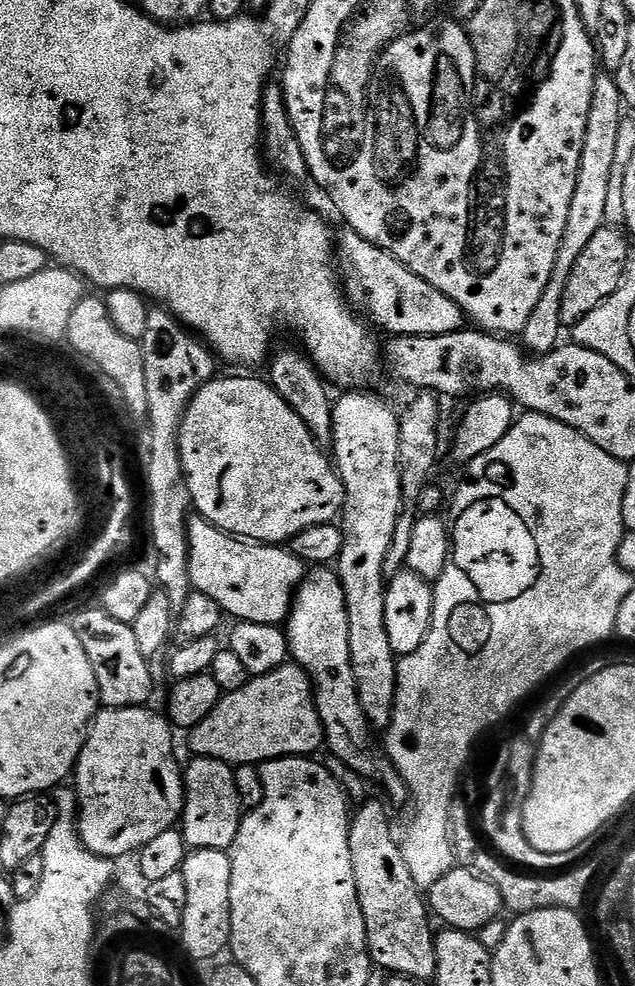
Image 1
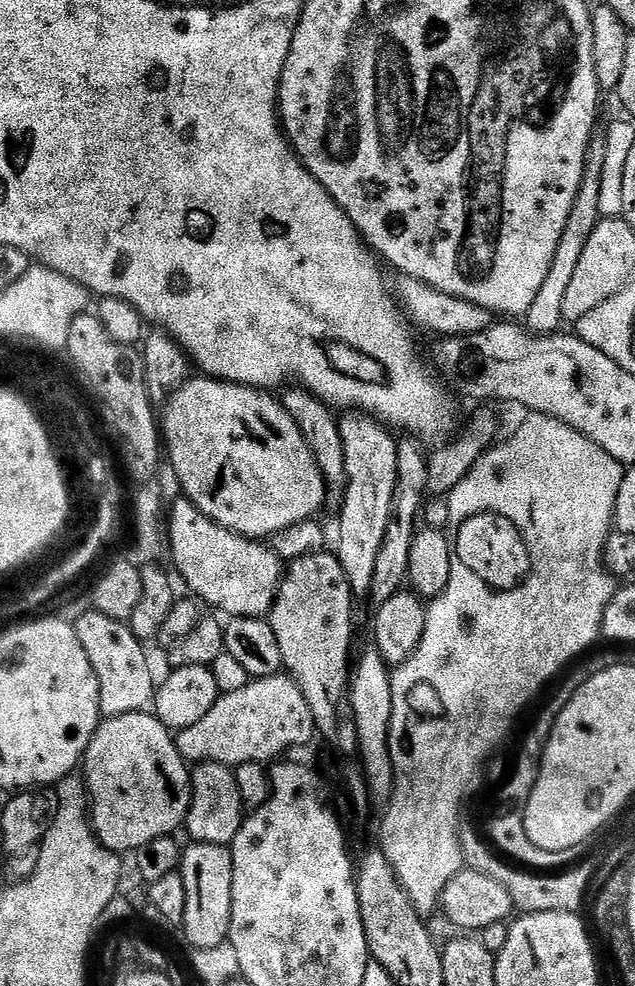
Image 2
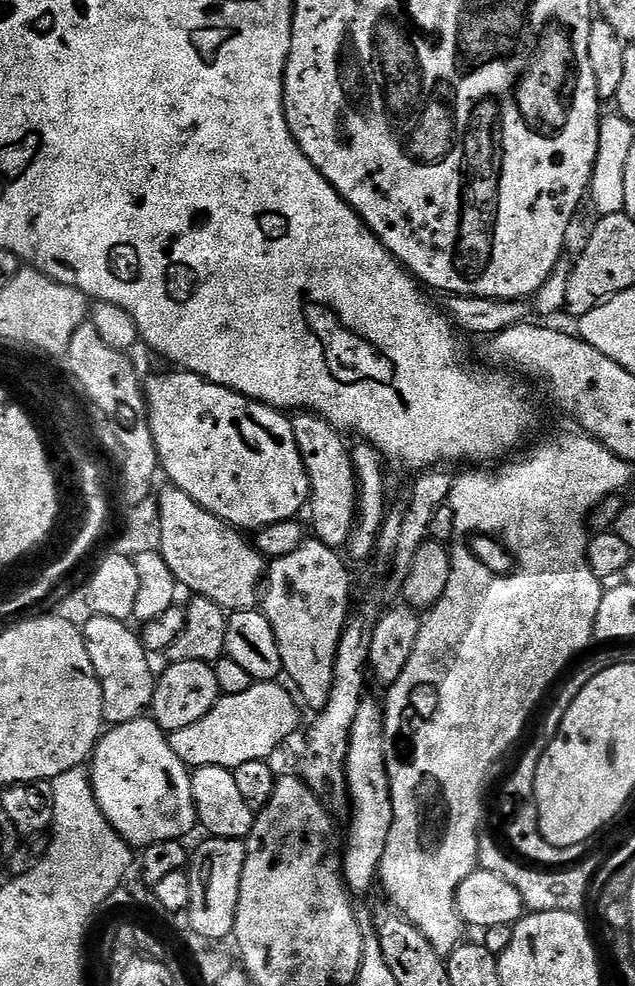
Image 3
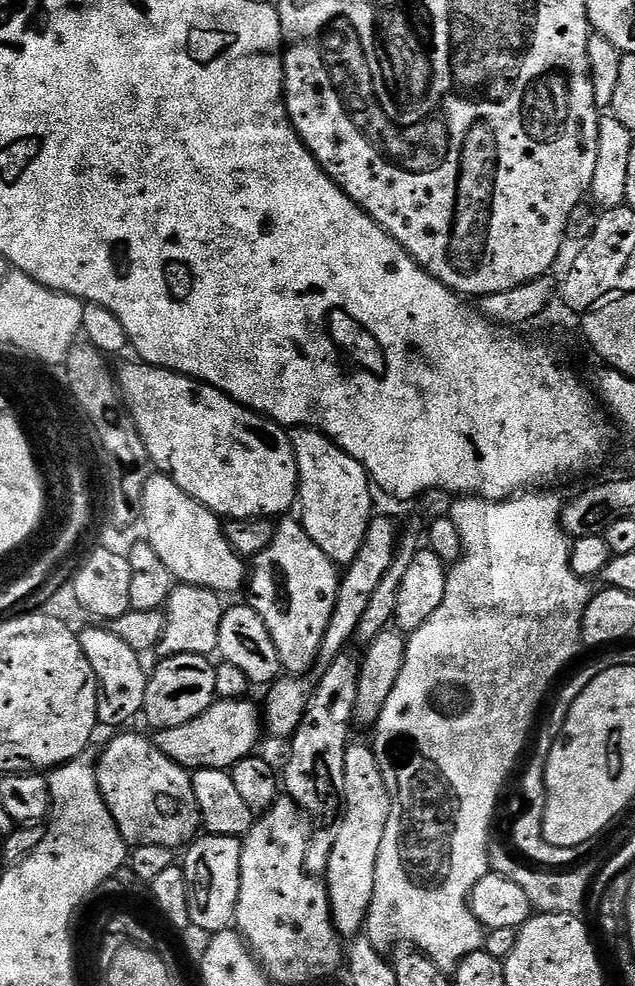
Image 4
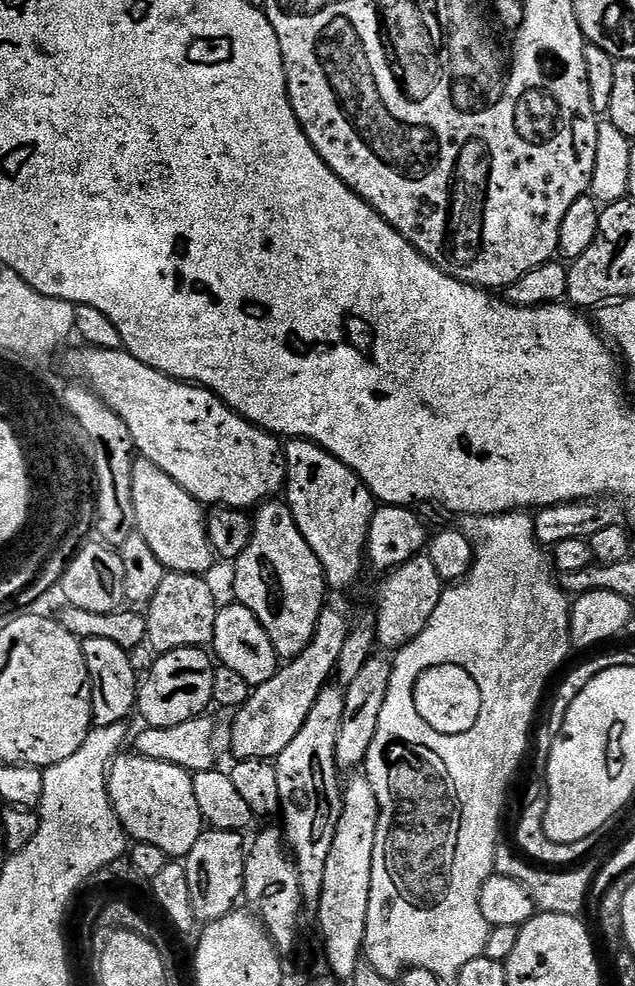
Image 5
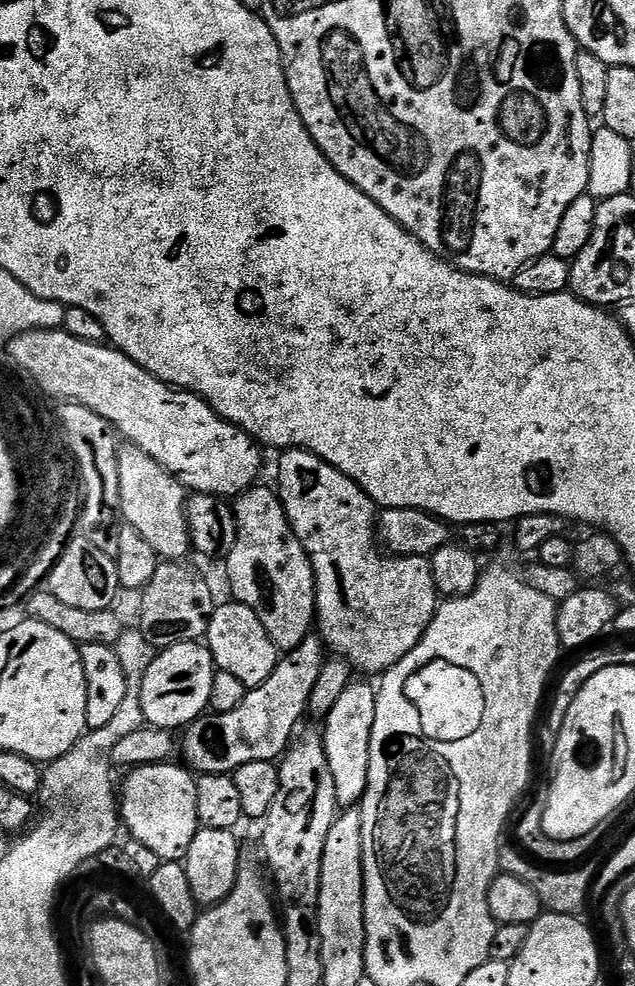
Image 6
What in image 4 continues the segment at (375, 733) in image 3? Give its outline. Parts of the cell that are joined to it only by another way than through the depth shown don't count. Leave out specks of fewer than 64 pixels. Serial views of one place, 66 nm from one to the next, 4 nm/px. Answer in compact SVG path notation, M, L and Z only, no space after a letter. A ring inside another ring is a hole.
M353 739L344 755L342 778L342 811L335 825L334 846L330 850L330 862L326 873L328 901L332 907L332 921L341 937L361 935L368 919L368 911L374 898L374 874L378 866L378 846L388 821L388 791L382 772L366 739Z

